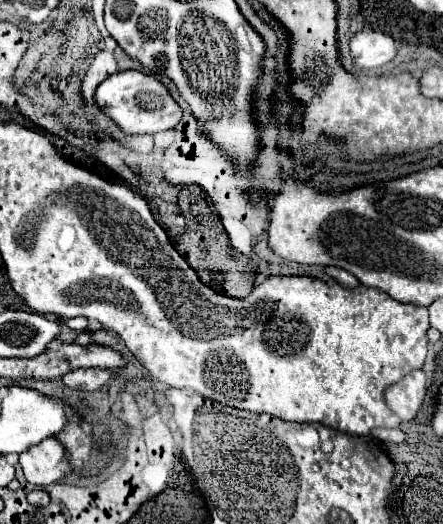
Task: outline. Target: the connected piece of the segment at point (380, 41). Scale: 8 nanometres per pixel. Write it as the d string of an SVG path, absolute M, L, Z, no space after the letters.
M362 30L350 38L350 54L358 68L378 68L396 56L396 46L388 34Z

